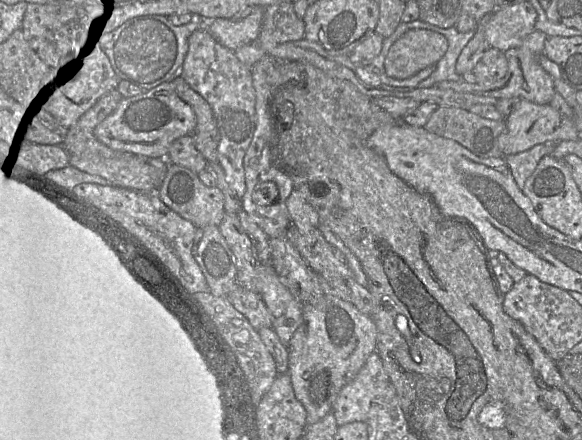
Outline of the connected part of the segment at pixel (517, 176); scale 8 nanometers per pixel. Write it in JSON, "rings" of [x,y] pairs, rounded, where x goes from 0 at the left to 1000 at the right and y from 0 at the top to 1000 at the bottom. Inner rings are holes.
{"rings":[[[942,320],[935,327],[921,330],[905,343],[868,357],[888,423],[895,432],[900,427],[904,409],[914,398],[928,364],[936,355],[948,352],[950,334],[945,330],[947,323],[950,320]]]}

